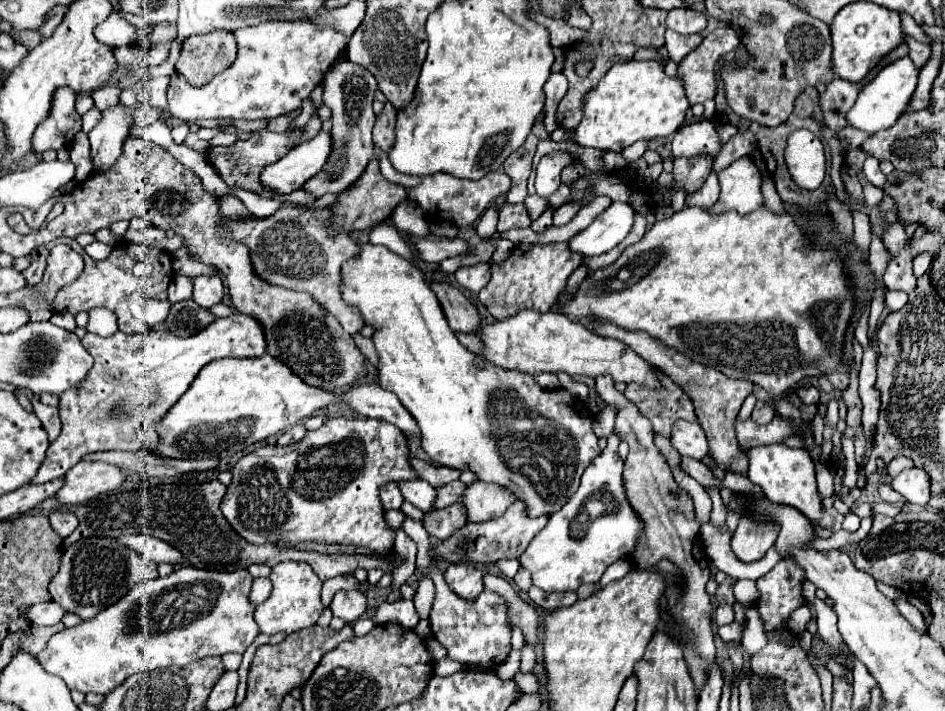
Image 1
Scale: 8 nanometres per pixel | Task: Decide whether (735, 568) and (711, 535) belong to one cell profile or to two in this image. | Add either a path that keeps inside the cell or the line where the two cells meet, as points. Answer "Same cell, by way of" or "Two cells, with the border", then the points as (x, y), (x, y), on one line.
Same cell, by way of (721, 554)

